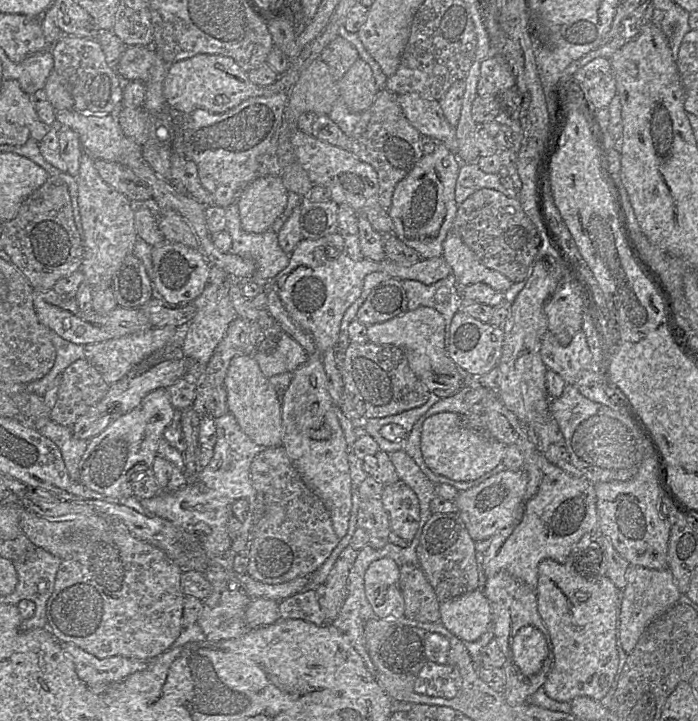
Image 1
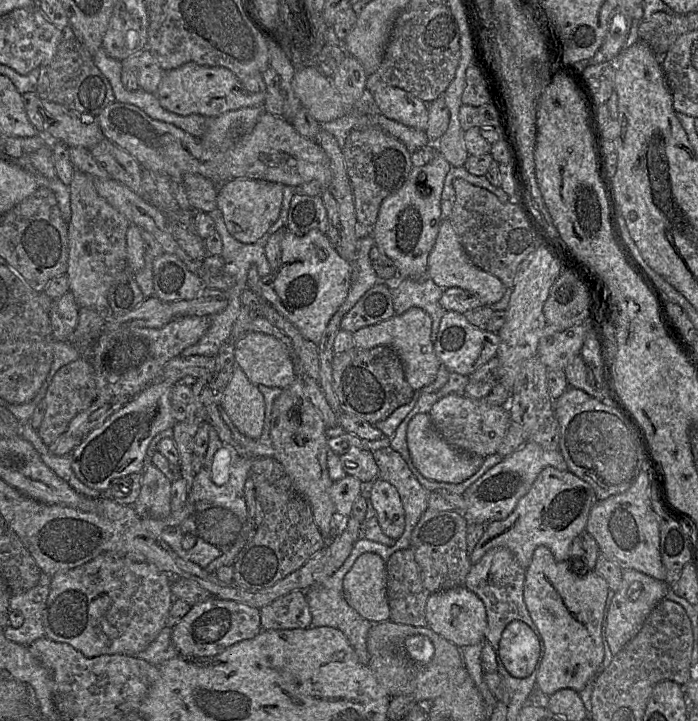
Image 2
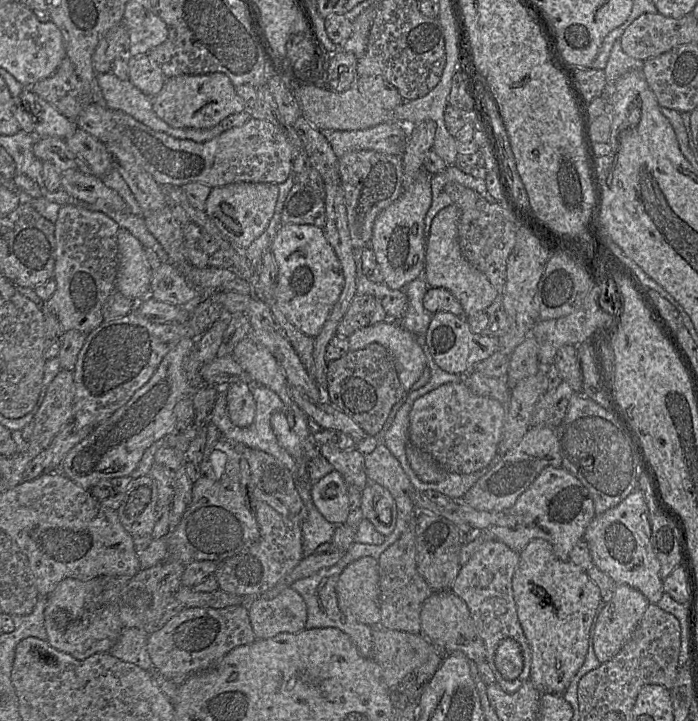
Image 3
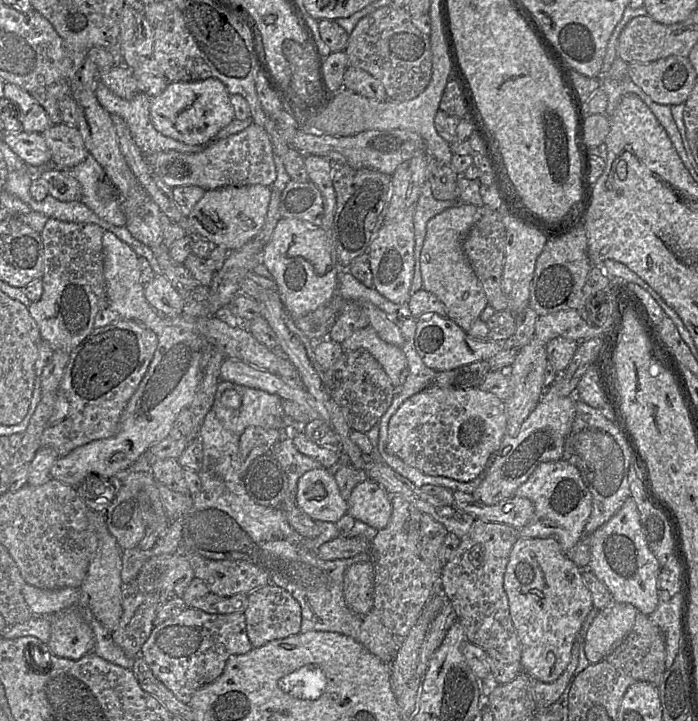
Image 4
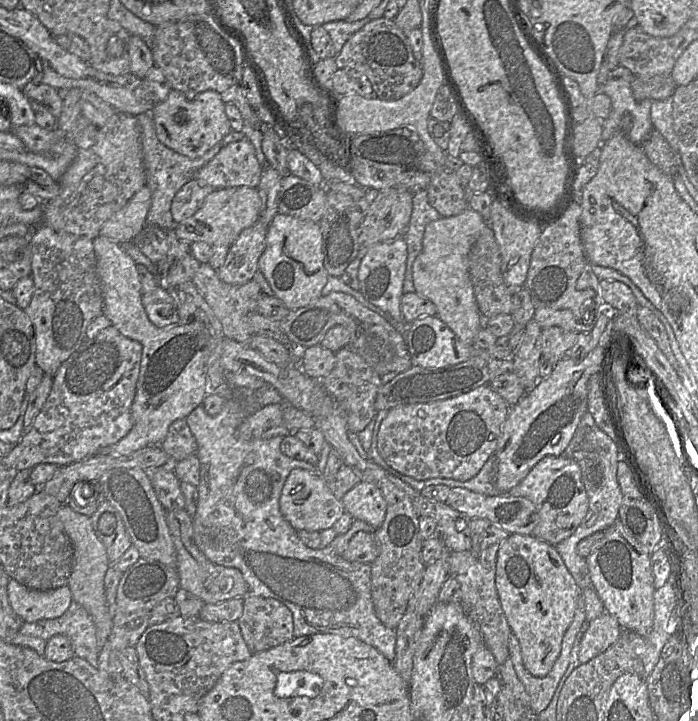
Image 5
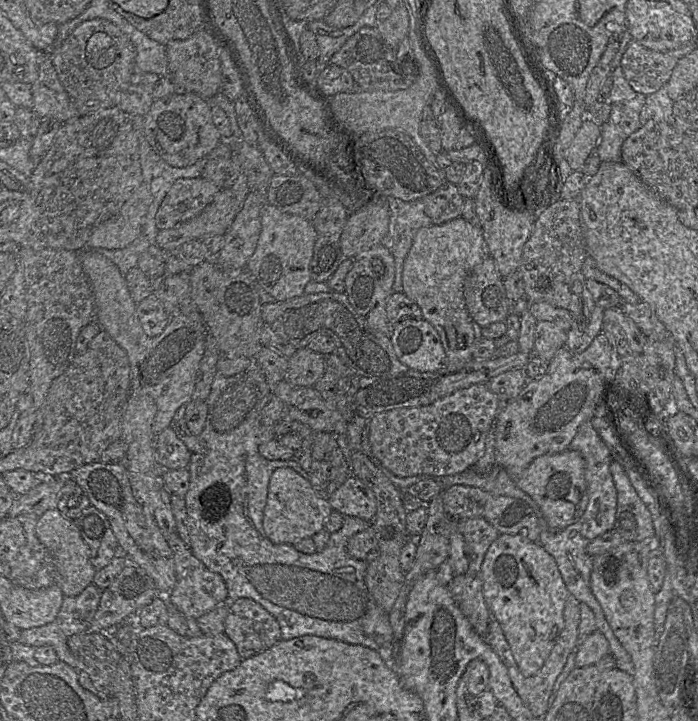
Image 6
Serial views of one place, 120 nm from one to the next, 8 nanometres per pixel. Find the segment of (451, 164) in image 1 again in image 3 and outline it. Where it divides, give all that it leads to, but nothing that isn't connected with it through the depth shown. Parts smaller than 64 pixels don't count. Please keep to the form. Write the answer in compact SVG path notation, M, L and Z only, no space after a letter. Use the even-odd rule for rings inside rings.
M422 168L413 184L382 210L374 222L372 251L382 270L384 283L391 289L401 290L415 279L424 280L424 218L432 201L431 177Z

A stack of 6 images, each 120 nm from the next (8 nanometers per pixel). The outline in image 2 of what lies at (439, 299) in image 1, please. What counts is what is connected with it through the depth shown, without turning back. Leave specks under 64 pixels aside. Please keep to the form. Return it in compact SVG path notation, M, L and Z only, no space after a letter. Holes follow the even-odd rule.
M404 278L400 279L392 289L393 307L395 315L400 315L412 307L423 309L432 320L431 338L437 337L441 318L446 310L439 304L444 289L430 278L423 280Z

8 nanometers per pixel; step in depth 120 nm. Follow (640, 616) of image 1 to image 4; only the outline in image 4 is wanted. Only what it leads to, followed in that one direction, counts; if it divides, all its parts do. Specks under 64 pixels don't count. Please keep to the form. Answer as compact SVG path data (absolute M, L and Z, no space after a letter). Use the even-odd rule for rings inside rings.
M614 600L600 610L589 626L585 637L585 653L596 664L613 652L631 631L637 608Z

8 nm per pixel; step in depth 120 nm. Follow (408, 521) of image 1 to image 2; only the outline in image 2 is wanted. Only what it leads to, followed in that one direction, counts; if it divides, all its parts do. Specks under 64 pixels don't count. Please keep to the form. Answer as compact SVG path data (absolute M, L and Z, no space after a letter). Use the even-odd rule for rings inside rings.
M378 478L371 483L369 500L383 533L398 539L405 529L405 511L397 489Z

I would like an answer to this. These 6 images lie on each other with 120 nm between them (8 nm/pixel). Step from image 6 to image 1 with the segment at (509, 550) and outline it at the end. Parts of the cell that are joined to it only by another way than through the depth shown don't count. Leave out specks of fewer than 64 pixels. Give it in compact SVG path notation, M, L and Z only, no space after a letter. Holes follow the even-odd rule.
M573 556L569 557L569 559L565 563L558 563L552 559L544 559L538 564L538 583L536 588L536 596L537 596L537 606L538 612L541 616L543 623L545 624L551 638L551 642L553 645L553 655L554 655L554 663L553 666L547 675L547 678L543 684L543 688L546 694L556 700L561 702L571 702L574 698L580 696L587 696L593 698L595 700L601 700L610 690L616 674L618 672L619 666L619 654L617 649L617 618L618 618L618 608L621 606L621 601L623 598L622 590L620 590L616 585L605 575L603 576L594 576L593 574L587 574L587 570L583 570L584 566L581 568L578 566L577 561L579 560ZM582 591L587 594L587 599L585 601L579 601L576 597L576 593Z

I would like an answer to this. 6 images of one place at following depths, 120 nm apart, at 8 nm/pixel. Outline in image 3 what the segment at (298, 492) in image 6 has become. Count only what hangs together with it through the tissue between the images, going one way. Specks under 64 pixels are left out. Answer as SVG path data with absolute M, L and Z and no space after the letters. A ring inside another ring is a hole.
M336 470L324 476L311 487L311 497L324 518L336 525L346 522L350 513L348 484Z

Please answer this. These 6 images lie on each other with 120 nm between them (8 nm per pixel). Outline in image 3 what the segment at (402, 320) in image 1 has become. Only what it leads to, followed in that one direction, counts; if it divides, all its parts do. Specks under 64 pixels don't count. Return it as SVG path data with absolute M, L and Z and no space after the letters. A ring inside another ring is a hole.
M385 321L355 331L349 338L349 351L362 350L371 344L383 346L392 356L401 385L406 393L427 367L423 348L415 336L398 323Z

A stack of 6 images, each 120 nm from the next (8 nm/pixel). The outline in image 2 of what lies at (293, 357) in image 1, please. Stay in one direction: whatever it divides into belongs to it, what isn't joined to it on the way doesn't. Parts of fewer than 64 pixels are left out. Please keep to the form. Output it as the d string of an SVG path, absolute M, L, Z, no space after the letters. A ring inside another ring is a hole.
M248 332L236 341L235 362L255 385L285 389L296 379L292 353L280 340L262 332Z

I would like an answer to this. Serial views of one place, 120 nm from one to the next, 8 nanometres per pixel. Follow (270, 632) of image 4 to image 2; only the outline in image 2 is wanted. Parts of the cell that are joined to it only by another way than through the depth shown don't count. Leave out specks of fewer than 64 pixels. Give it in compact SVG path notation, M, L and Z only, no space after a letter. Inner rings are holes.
M293 591L260 609L264 630L309 628L312 614L305 591Z

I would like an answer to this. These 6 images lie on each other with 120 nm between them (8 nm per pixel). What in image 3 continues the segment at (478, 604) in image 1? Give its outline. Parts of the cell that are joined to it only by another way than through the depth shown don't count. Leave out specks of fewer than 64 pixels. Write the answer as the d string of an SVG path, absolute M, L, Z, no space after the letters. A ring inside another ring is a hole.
M451 590L432 591L421 610L422 635L447 652L461 651L475 663L486 660L485 644L478 635L467 604Z

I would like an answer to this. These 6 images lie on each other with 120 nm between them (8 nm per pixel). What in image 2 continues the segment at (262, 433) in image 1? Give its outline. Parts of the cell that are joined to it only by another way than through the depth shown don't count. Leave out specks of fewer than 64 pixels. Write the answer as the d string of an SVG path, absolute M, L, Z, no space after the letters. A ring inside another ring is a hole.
M236 362L220 406L242 434L252 439L261 436L265 418L264 397L258 385L247 378Z

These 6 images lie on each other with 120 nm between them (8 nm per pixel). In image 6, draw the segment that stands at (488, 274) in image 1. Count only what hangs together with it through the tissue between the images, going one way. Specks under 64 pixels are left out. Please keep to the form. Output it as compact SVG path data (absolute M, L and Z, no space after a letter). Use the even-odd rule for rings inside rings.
M460 216L441 225L433 224L419 229L404 260L402 293L420 307L422 319L437 330L447 357L447 366L444 368L447 371L458 371L472 359L476 335L474 321L465 304L464 286L470 272L488 256L482 228L473 226Z

